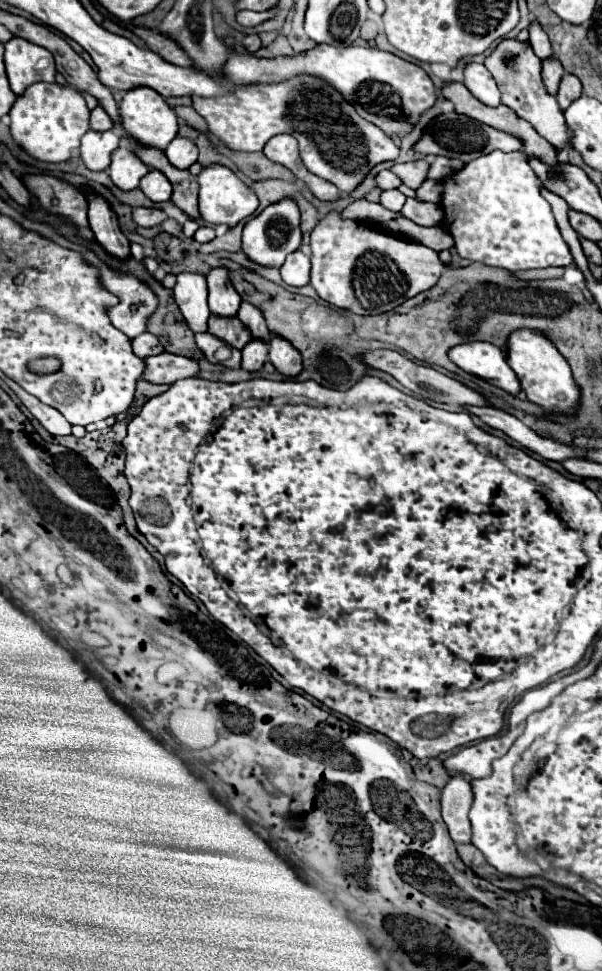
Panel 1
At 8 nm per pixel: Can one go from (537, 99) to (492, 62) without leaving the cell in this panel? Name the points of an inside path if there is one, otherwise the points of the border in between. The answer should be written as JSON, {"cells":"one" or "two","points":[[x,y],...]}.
{"cells":"one","points":[[518,78]]}

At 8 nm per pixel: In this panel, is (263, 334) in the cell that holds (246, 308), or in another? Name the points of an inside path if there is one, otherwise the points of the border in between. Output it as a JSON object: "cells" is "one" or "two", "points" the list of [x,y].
{"cells":"one","points":[[259,333]]}

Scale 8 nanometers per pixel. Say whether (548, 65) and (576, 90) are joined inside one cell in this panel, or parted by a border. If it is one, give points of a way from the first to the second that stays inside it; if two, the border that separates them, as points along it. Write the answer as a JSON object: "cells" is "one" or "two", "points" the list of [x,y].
{"cells":"two","points":[[555,96],[557,95],[561,80],[563,79],[563,76],[566,73]]}

